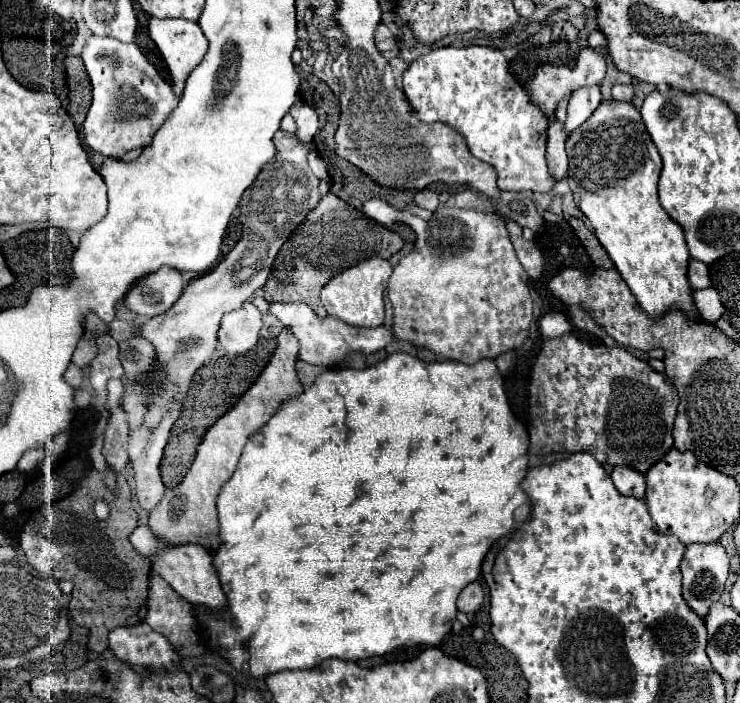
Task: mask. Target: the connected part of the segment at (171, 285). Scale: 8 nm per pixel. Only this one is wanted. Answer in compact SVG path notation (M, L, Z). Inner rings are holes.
M159 268L159 272L137 280L129 288L123 306L139 316L153 318L167 312L179 300L183 288L185 280L177 268Z

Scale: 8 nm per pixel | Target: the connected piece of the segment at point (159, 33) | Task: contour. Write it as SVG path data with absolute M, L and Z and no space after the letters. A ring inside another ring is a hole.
M153 16L153 18L149 18L149 34L151 34L151 40L157 44L161 56L171 72L173 92L177 96L181 96L189 74L197 68L197 64L203 60L203 56L207 52L207 38L203 36L197 22L185 20L185 18L155 18Z

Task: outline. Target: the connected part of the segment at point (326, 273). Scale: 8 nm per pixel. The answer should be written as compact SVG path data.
M327 194L317 204L317 208L309 212L305 224L301 224L301 228L295 228L293 236L289 236L289 240L281 246L277 260L273 262L273 272L269 274L269 280L263 288L265 300L303 302L309 304L313 312L317 312L317 316L325 316L327 312L319 302L319 292L333 276L373 256L391 258L401 248L403 248L401 236L373 222L361 210L353 208L335 194Z

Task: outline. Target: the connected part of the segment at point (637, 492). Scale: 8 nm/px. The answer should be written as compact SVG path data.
M615 466L613 472L611 472L611 478L613 478L613 484L617 486L617 490L621 494L645 498L645 476L635 472L633 468L629 468L629 466Z

